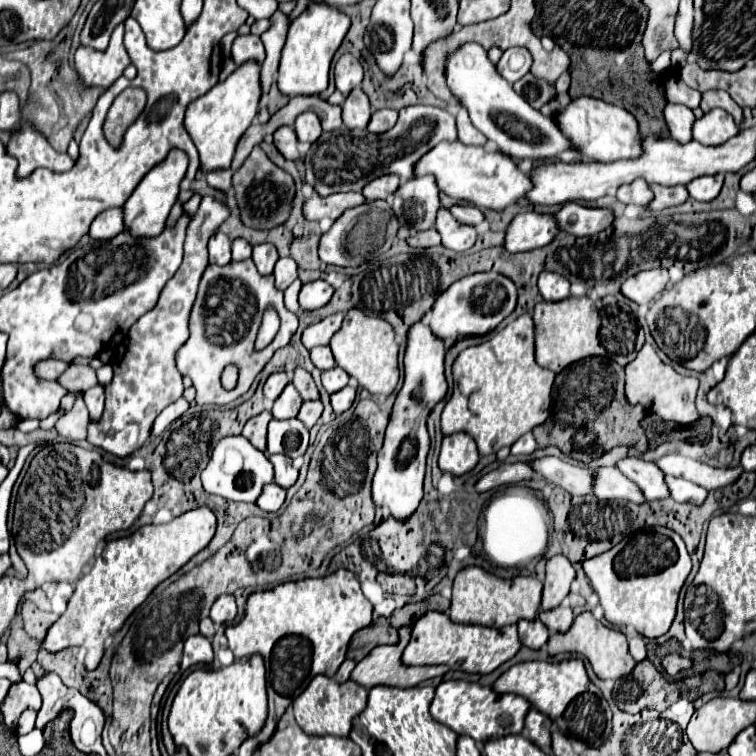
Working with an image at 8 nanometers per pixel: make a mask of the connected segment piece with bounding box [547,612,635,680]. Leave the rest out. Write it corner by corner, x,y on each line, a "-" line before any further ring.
581,612
573,626
563,632
563,634
551,634
549,636
549,654
555,656
555,654
563,654
563,652
575,652
575,654
581,654
589,660
589,664
593,666
593,672
597,674
597,678
605,680
605,678
621,678
621,676
627,676
633,666
635,666
635,660
631,658
629,654
629,646
627,646
627,638
617,632
617,630
611,630
607,626
603,626
599,620
593,618
591,612

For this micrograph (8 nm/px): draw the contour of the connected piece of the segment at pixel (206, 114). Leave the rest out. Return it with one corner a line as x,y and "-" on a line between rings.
245,62
227,80
217,82
209,92
195,98
187,106
183,126
199,152
199,168
203,172
213,172
231,166
239,138
259,112
259,94
259,64

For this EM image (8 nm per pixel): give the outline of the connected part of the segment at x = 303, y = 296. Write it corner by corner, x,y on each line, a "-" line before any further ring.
315,280
309,284
303,284
299,290
299,306
303,310
317,310
321,306
325,306
325,302
329,302
329,298
333,296
333,288
323,282
323,280

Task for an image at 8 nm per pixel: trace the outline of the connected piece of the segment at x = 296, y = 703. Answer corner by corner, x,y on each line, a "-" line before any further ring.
315,676
309,682
309,686
299,694
299,698
293,700
293,714
295,714
295,722
301,726
305,734
349,736
351,720
359,716
365,706
367,706
367,690
355,684
353,680
337,684
333,678

